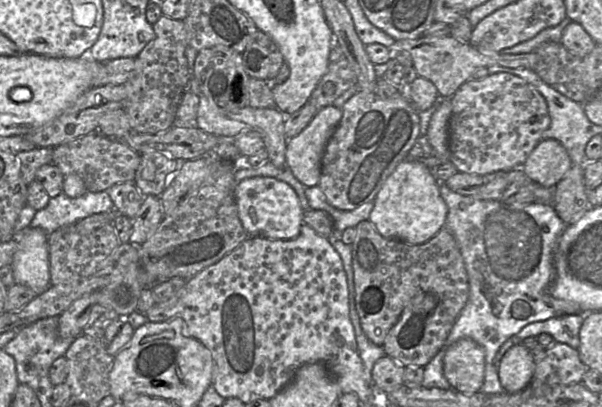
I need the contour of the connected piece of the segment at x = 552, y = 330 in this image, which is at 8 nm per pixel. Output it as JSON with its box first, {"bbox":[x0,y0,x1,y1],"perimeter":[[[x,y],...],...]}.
{"bbox":[494,314,585,367],"perimeter":[[[585,314],[561,315],[526,325],[500,346],[494,357],[496,367],[510,347],[521,343],[527,337],[537,337],[541,333],[547,333],[552,336],[555,342],[567,344],[578,350],[579,331],[583,324],[584,316]]]}

